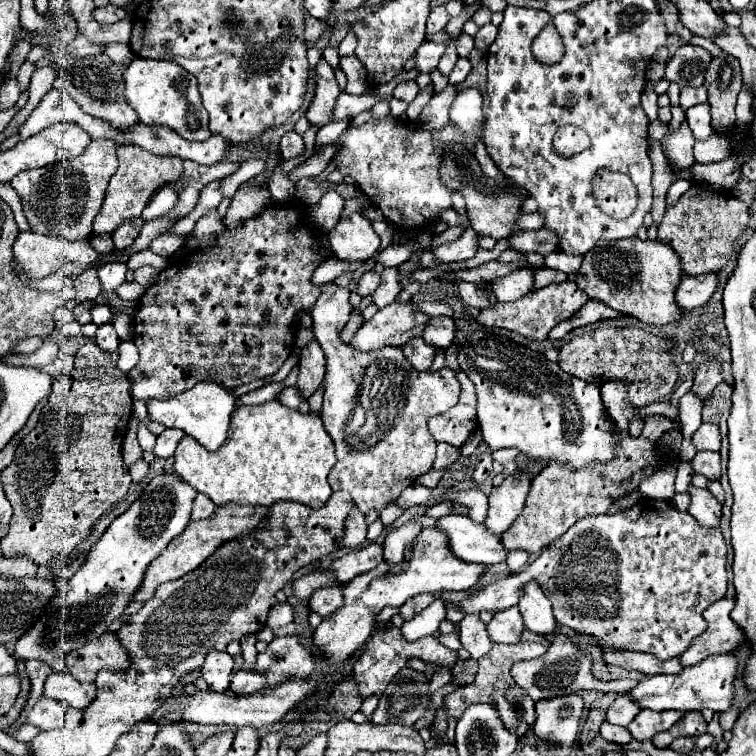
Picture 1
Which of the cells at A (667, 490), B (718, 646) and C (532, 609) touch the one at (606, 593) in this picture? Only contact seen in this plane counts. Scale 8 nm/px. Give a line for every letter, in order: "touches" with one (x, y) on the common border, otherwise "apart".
A: touches (657, 499)
B: touches (705, 622)
C: touches (543, 592)

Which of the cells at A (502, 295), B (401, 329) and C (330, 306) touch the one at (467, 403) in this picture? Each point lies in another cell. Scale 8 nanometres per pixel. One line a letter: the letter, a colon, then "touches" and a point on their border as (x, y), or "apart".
A: apart
B: apart
C: touches (444, 411)

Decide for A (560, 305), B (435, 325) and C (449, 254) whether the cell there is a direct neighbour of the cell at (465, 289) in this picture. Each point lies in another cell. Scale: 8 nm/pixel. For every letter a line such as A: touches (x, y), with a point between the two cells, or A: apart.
A: touches (489, 305)
B: apart
C: apart

